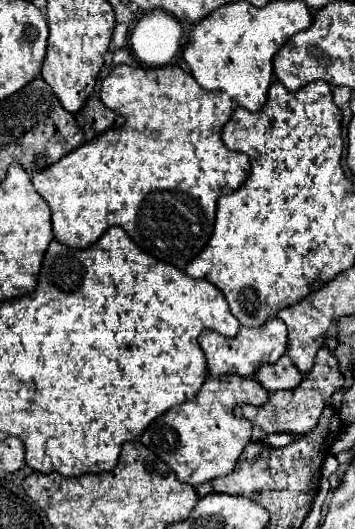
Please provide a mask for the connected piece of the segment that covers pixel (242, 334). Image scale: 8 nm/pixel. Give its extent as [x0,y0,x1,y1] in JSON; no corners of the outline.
[200,317,286,377]

